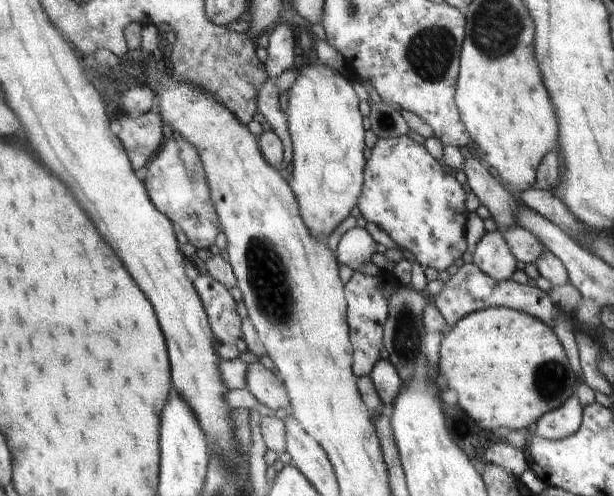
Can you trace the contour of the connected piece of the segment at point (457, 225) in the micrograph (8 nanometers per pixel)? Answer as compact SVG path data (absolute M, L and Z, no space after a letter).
M409 136L378 138L371 148L371 157L365 167L365 181L359 200L359 215L383 229L398 247L413 255L413 259L424 268L433 267L438 272L463 257L467 251L467 207L465 193L453 173L445 173L443 165L435 161L427 149L415 143Z

